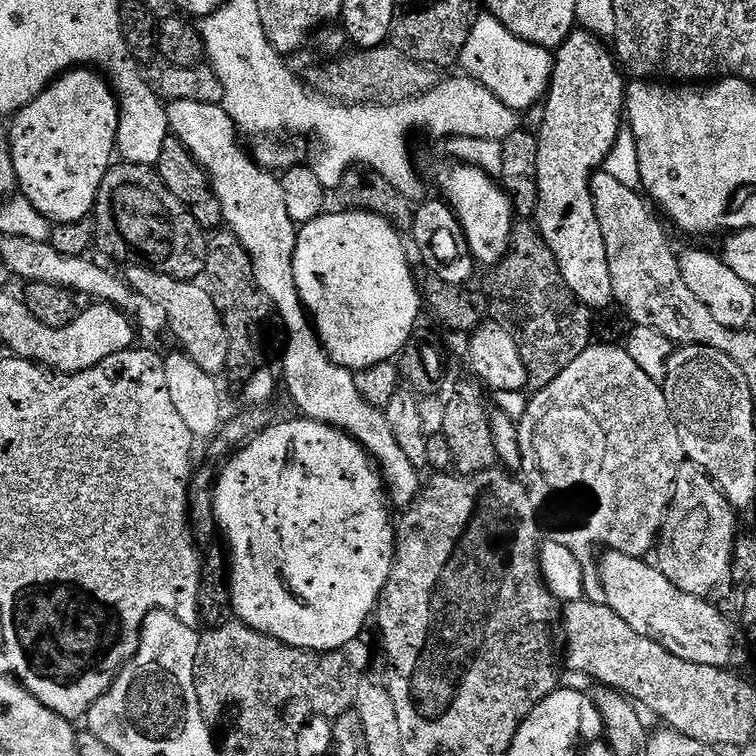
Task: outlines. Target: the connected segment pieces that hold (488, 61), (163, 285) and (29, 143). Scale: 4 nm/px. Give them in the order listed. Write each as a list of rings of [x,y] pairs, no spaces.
[[[484,14],[470,30],[470,38],[466,38],[459,67],[517,114],[524,114],[527,108],[536,103],[537,107],[545,99],[552,82],[554,56],[549,49],[515,36],[498,18]]]
[[[132,266],[127,272],[126,279],[135,292],[142,294],[142,298],[150,298],[150,302],[155,302],[156,305],[162,306],[162,310],[166,310],[171,335],[176,335],[184,343],[181,344],[183,349],[195,364],[213,374],[220,374],[220,371],[228,368],[230,338],[226,334],[222,314],[218,306],[214,306],[212,293],[203,283],[200,285],[196,280],[170,278],[152,268]]]
[[[77,66],[59,76],[34,102],[15,113],[10,124],[16,183],[22,195],[49,222],[89,219],[102,178],[114,163],[120,101],[99,71]]]

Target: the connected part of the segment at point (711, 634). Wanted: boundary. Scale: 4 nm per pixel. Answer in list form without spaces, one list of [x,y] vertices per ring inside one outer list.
[[[608,550],[603,553],[600,560],[600,576],[604,579],[604,592],[608,607],[614,608],[616,613],[624,619],[626,626],[634,626],[646,638],[658,642],[670,654],[678,654],[686,662],[698,662],[702,666],[714,666],[729,670],[743,669],[743,664],[748,660],[749,641],[735,619],[724,620],[724,616],[711,604],[711,599],[694,594],[680,592],[666,578],[666,574],[660,572],[659,567],[652,568],[647,559],[638,556],[627,556],[621,552]]]

